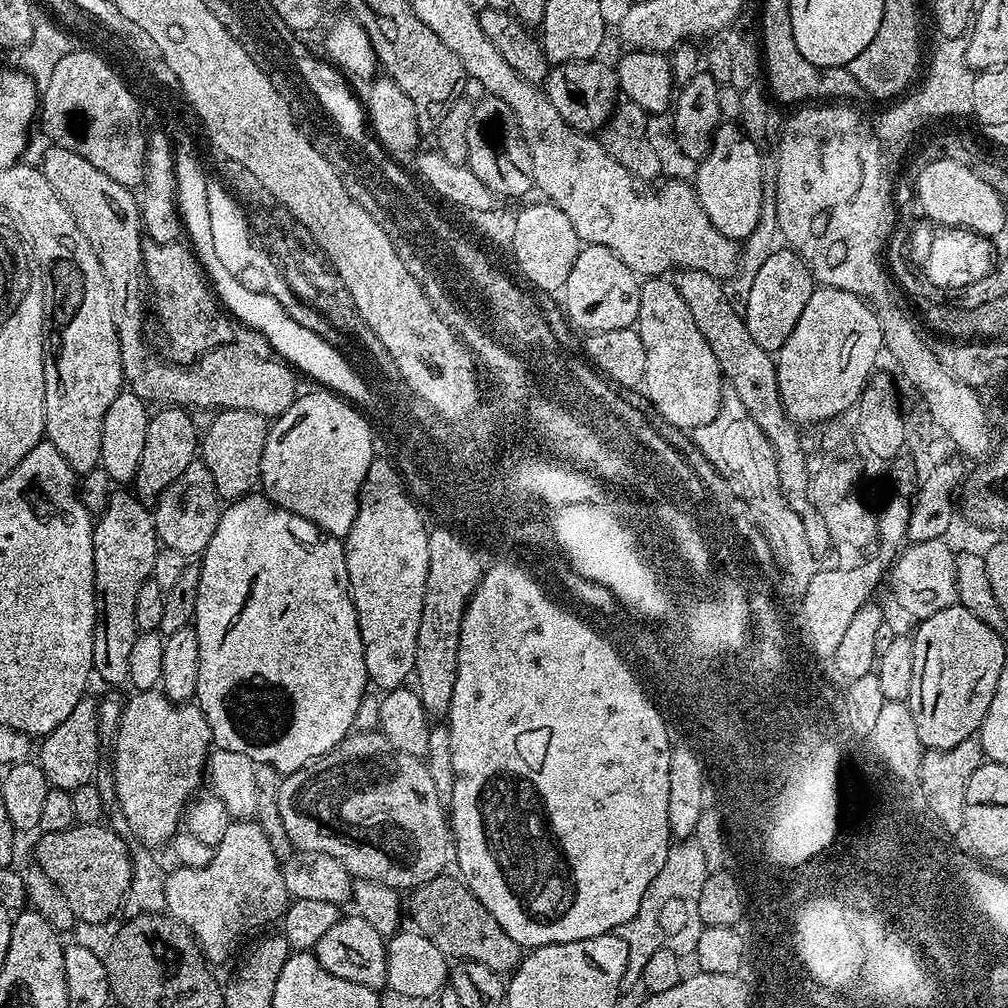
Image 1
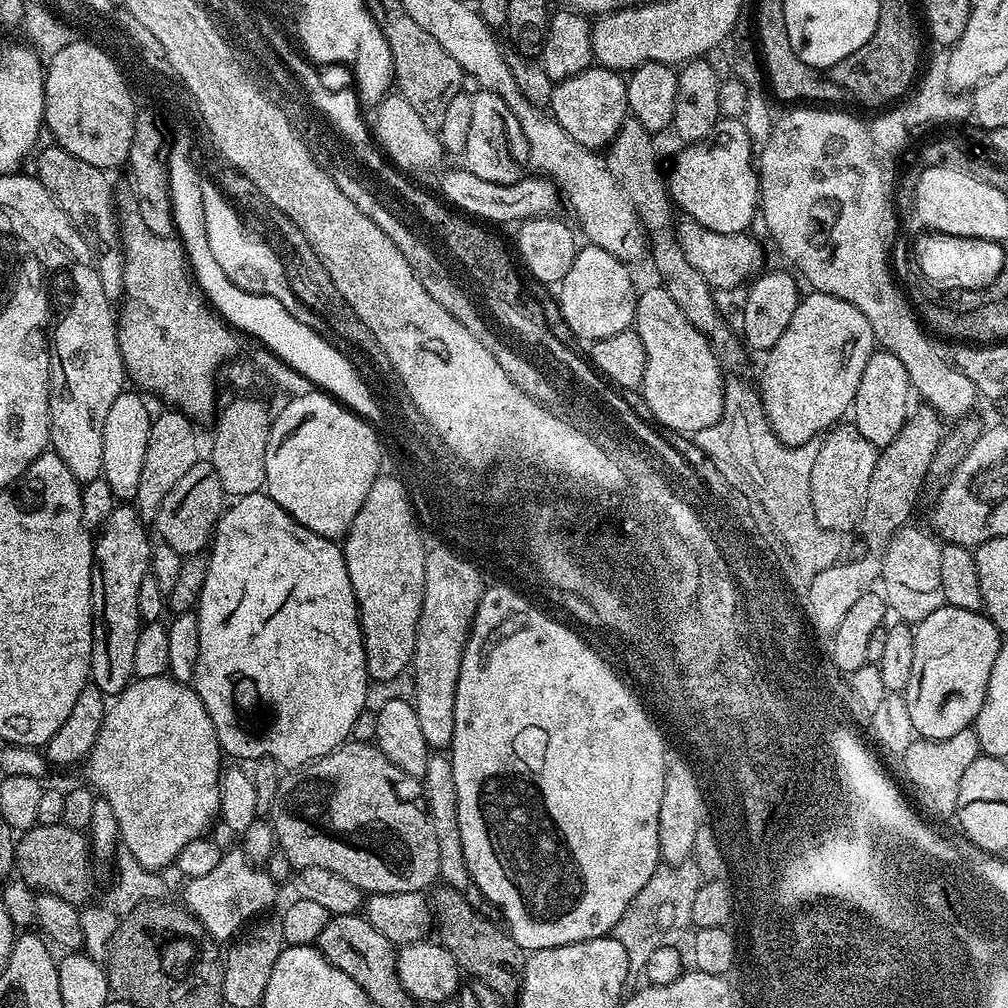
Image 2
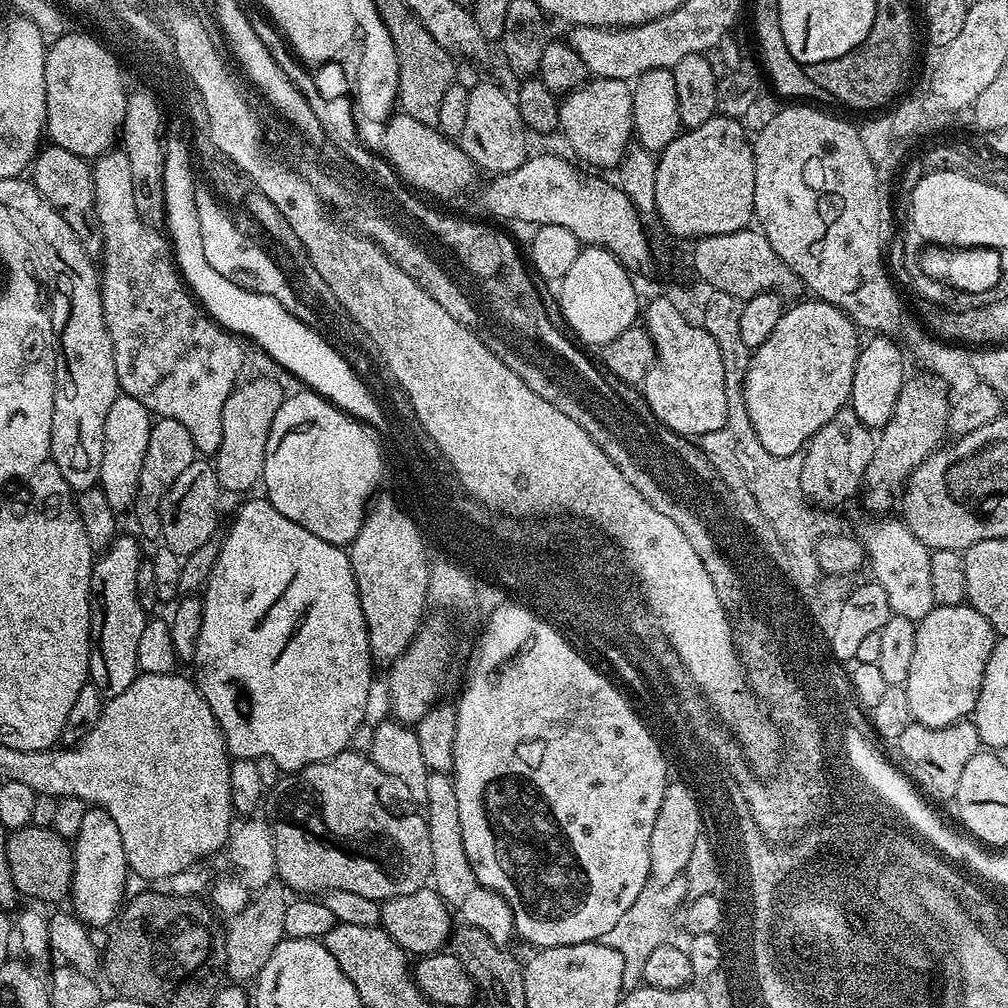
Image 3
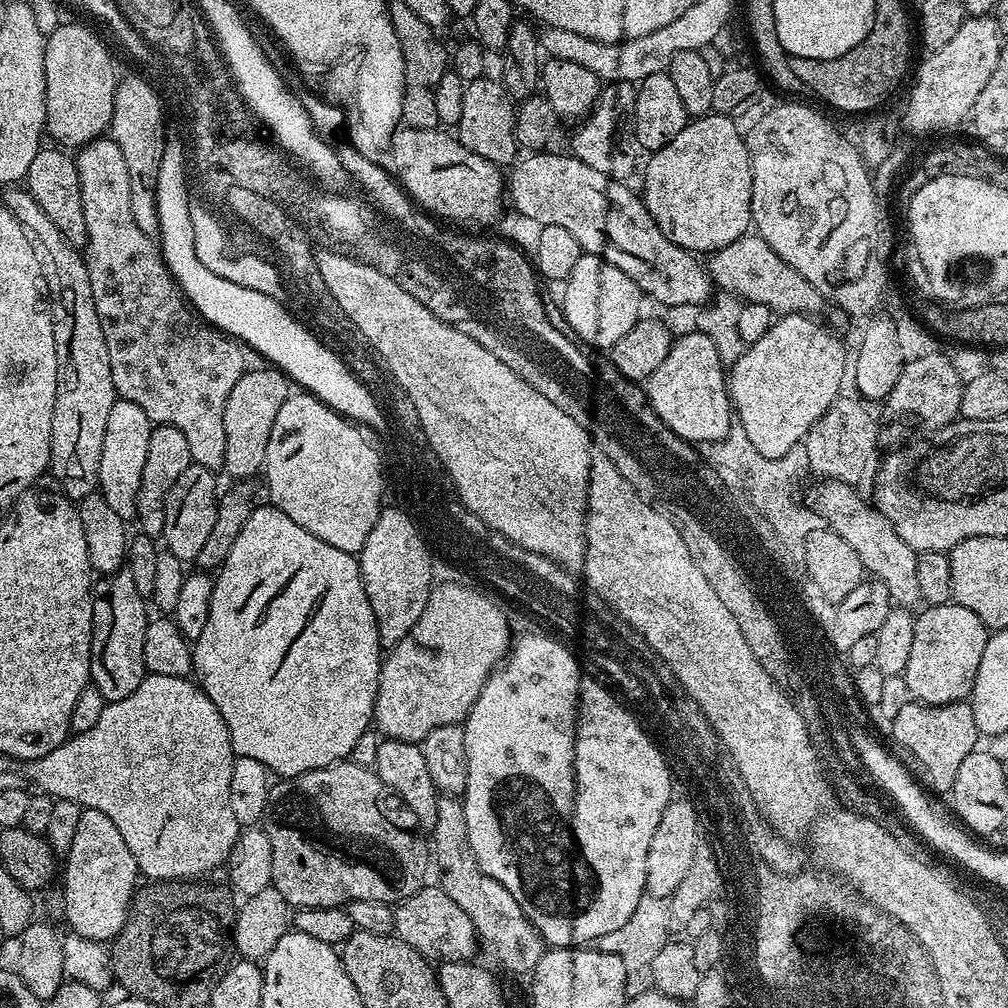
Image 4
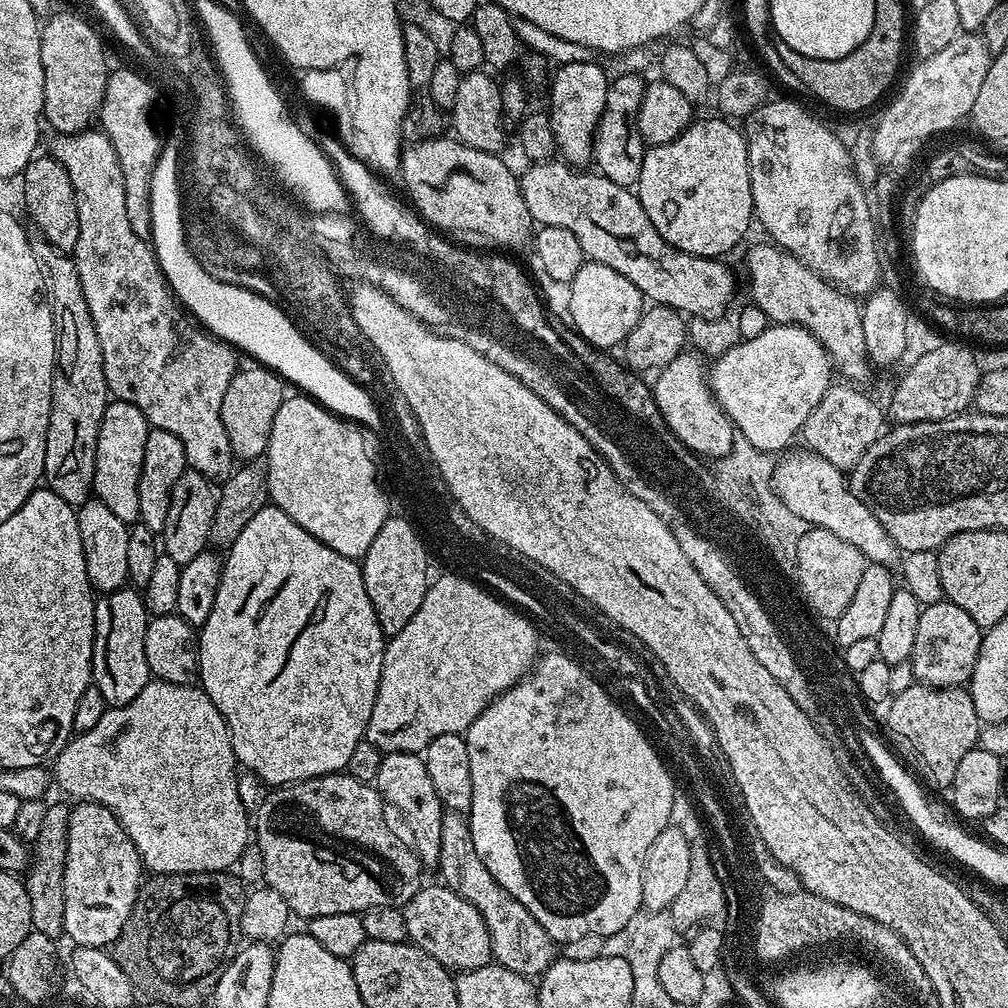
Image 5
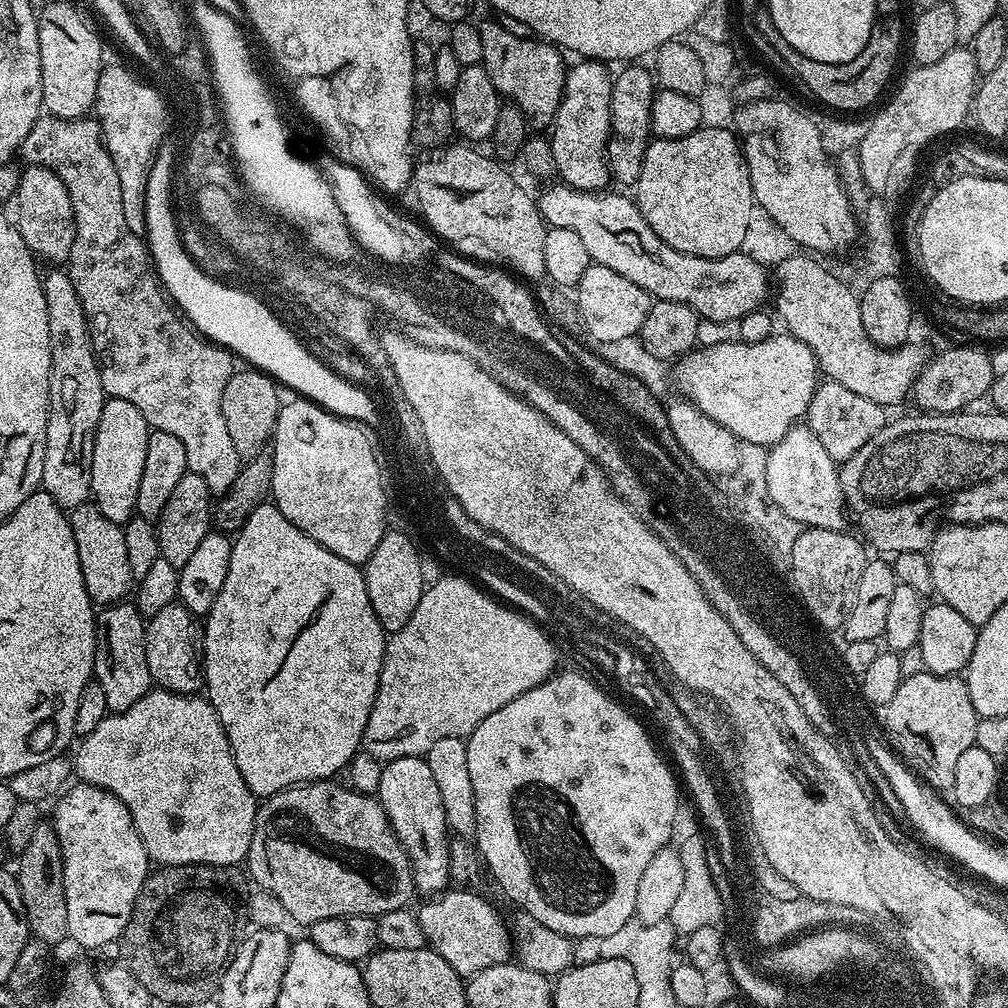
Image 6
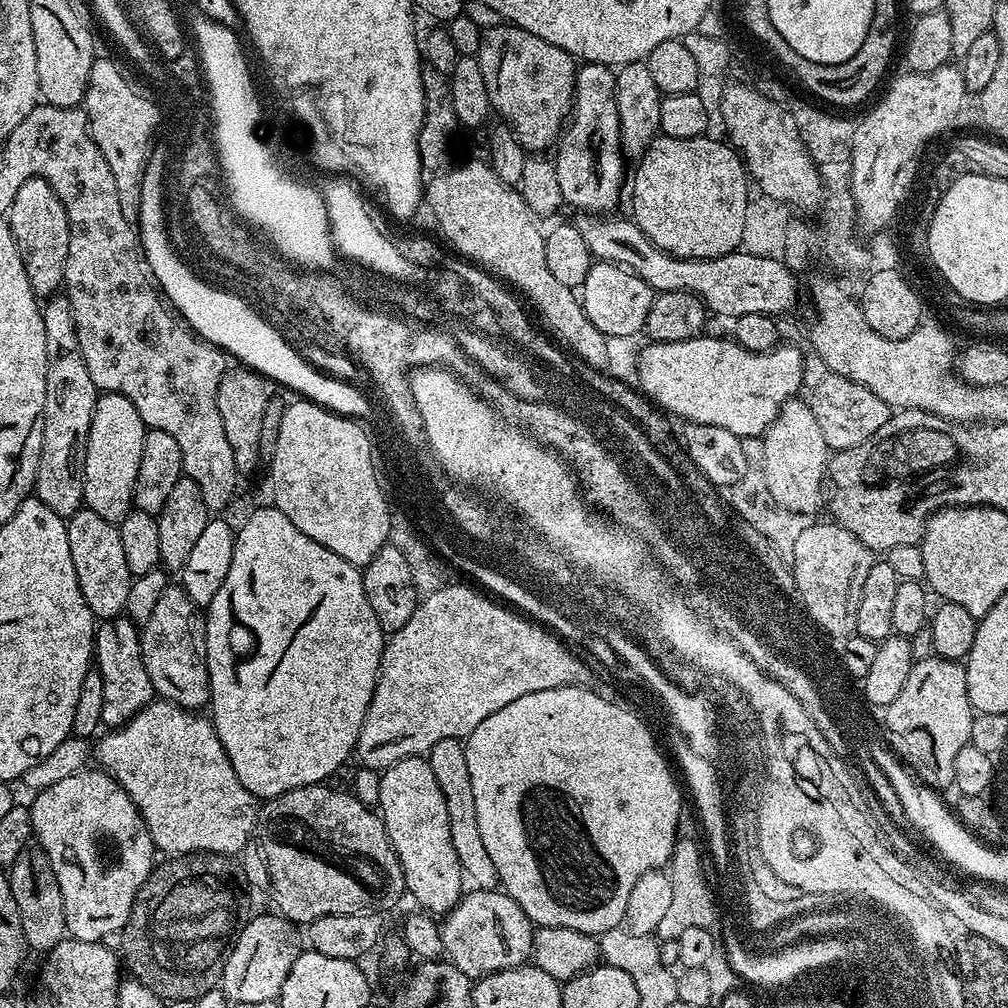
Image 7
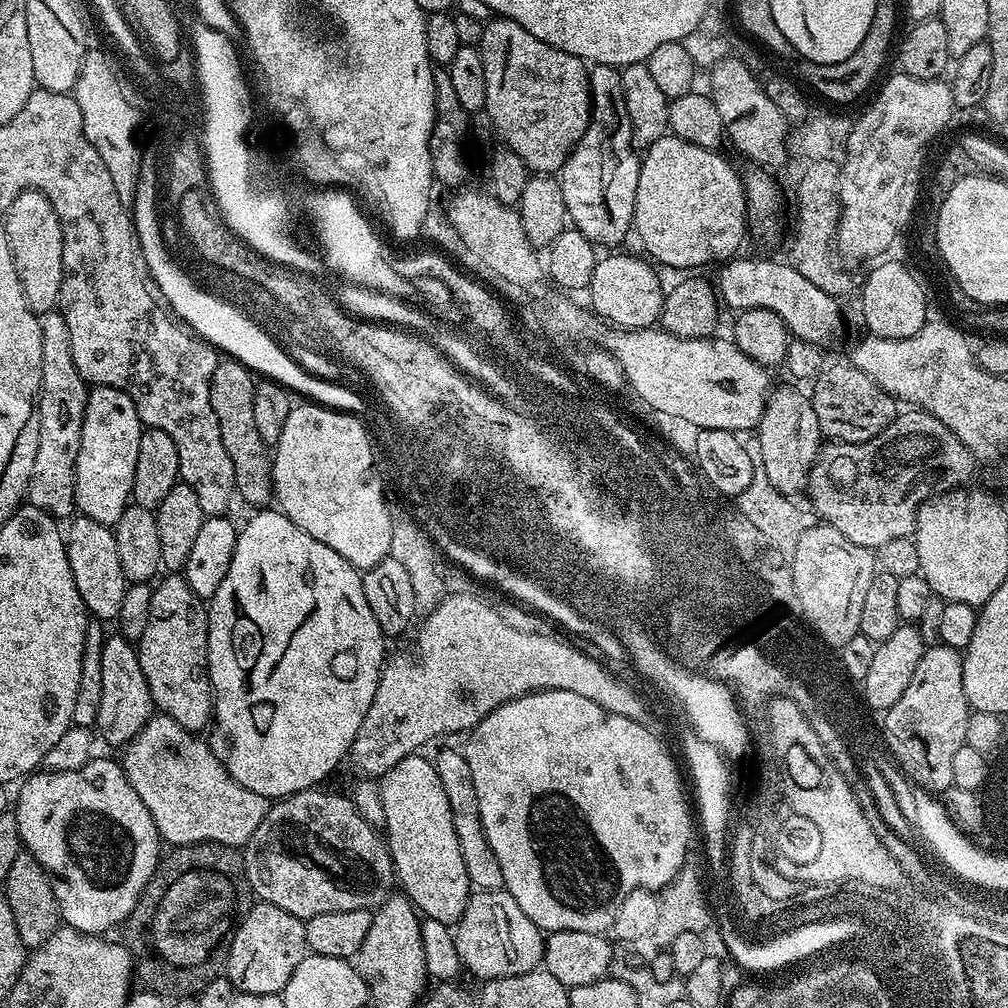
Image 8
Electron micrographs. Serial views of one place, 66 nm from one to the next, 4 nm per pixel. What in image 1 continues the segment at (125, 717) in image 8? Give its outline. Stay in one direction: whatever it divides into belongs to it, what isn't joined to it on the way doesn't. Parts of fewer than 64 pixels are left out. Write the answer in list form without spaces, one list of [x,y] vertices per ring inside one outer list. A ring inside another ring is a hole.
[[[116,490],[104,512],[99,513],[92,529],[94,542],[94,586],[96,587],[96,625],[94,626],[94,654],[92,655],[92,671],[101,676],[108,684],[128,684],[130,670],[130,650],[138,635],[136,616],[138,610],[134,606],[134,598],[138,598],[138,590],[150,579],[154,570],[154,558],[158,551],[156,538],[156,522],[149,505],[143,504],[135,491]]]

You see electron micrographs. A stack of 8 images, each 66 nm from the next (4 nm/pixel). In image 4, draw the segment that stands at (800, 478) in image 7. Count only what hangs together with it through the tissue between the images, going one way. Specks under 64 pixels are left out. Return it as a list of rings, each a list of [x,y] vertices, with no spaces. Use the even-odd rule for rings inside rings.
[[[821,479],[806,492],[806,503],[819,516],[834,528],[839,536],[846,538],[846,543],[853,550],[858,550],[858,558],[864,571],[875,579],[881,580],[890,590],[893,605],[909,610],[915,609],[915,604],[921,603],[918,590],[918,570],[916,569],[917,553],[902,538],[898,538],[898,530],[887,518],[878,511],[867,499],[864,500],[855,492],[851,483],[842,480]]]

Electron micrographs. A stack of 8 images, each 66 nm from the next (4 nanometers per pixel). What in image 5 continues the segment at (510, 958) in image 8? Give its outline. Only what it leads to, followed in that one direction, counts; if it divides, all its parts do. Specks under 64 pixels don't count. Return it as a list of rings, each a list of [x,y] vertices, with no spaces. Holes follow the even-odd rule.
[[[435,883],[423,885],[410,902],[403,905],[407,939],[452,972],[480,969],[482,965],[491,963],[492,946],[485,919],[470,902],[466,902],[443,884]]]

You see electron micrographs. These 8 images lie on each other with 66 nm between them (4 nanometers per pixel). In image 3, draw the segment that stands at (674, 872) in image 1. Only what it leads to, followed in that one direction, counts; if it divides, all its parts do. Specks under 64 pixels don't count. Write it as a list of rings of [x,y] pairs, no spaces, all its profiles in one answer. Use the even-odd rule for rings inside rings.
[[[684,878],[671,880],[665,884],[649,883],[648,887],[642,890],[642,894],[634,898],[634,906],[630,906],[630,910],[626,910],[626,914],[622,914],[622,918],[618,918],[618,923],[604,935],[603,944],[622,954],[625,989],[641,987],[646,958],[650,958],[650,953],[658,950],[658,946],[669,943],[671,936],[668,935],[672,932],[672,923],[675,920],[677,923],[682,905],[689,896],[688,881]]]

